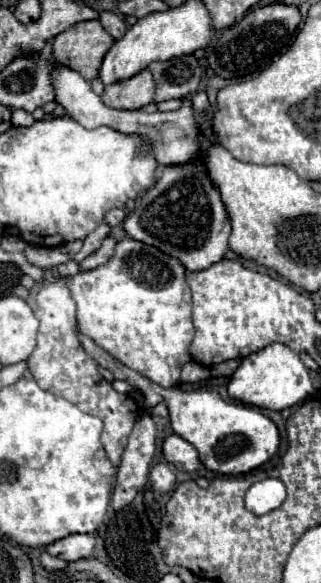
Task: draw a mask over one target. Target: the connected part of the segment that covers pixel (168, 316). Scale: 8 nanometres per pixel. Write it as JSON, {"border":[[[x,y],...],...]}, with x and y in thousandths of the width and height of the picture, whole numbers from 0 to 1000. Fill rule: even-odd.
{"border":[[[393,407],[361,420],[355,437],[330,455],[312,455],[293,465],[249,465],[231,475],[206,475],[206,482],[243,523],[237,540],[255,575],[280,578],[305,595],[336,602],[405,633],[461,647],[467,654],[505,664],[536,664],[548,657],[567,630],[598,616],[592,588],[604,578],[598,509],[579,485],[579,465],[561,448],[511,437],[486,424]]]}

